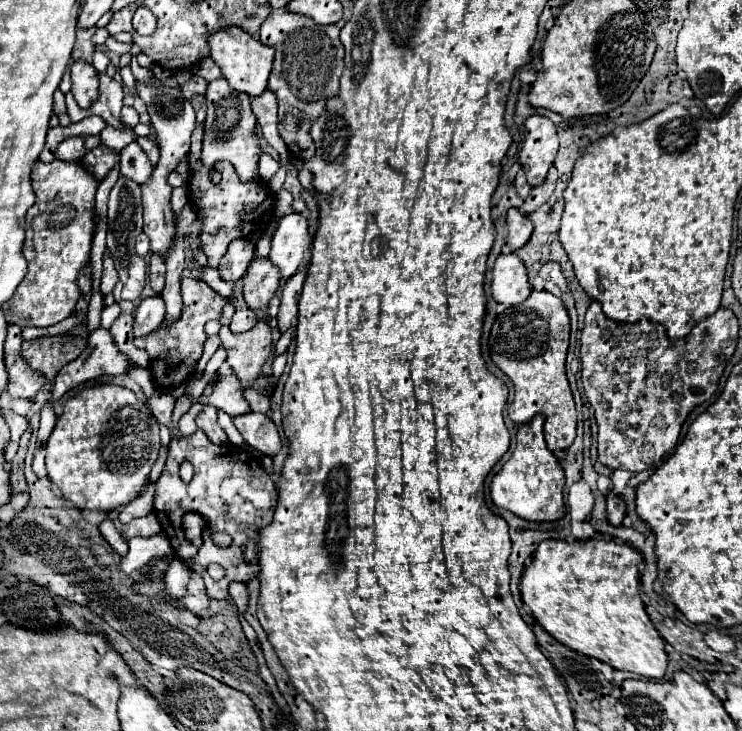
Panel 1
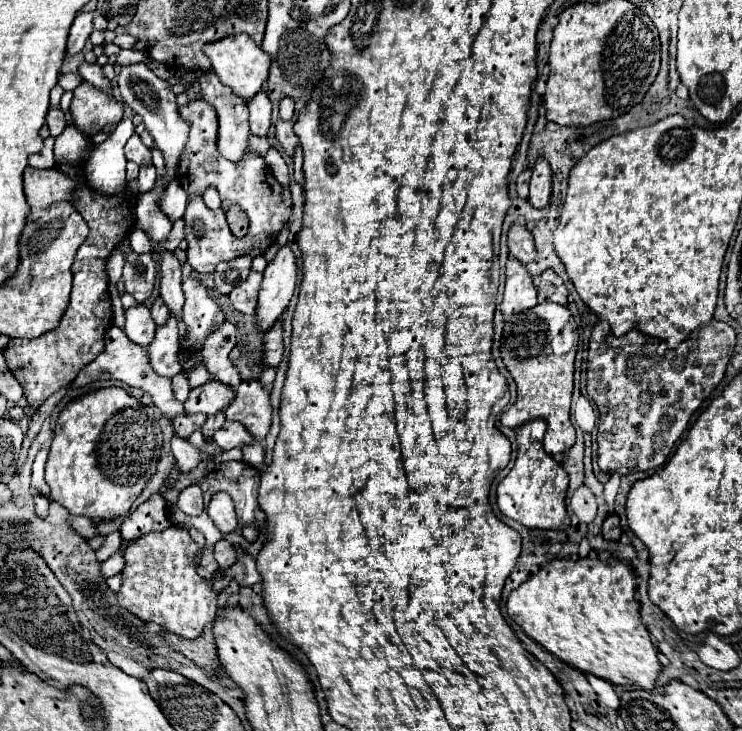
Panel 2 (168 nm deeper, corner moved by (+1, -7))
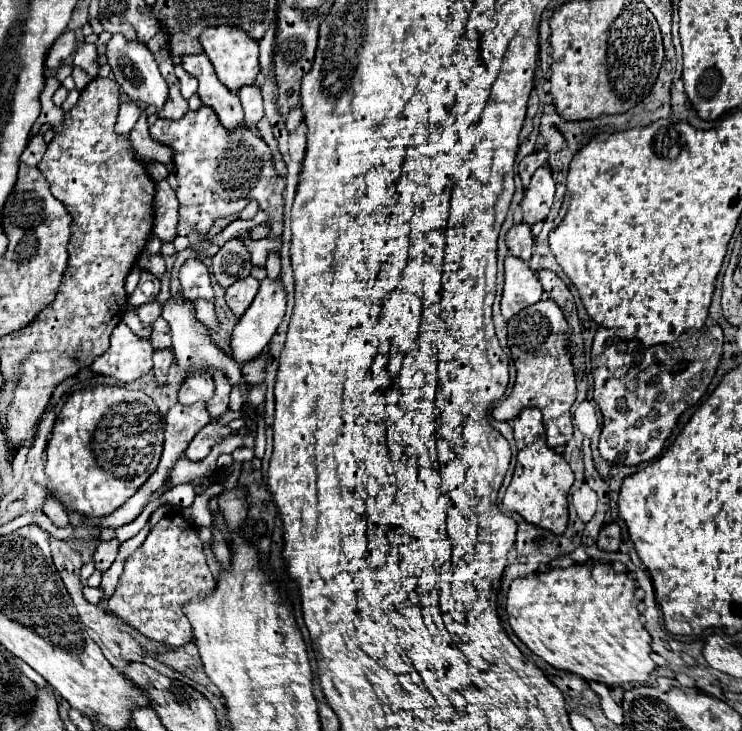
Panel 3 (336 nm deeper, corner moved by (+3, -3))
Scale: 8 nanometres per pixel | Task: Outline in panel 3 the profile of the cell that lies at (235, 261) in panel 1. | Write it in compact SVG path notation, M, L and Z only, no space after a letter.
M241 240L227 242L213 256L213 276L223 288L229 288L233 282L249 276L251 268L253 264L251 264L249 252Z

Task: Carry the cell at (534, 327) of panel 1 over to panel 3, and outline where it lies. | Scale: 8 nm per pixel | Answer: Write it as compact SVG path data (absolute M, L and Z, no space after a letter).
M541 300L515 314L509 322L507 342L517 368L517 384L509 398L493 408L495 420L513 420L525 406L535 406L543 412L547 430L547 444L551 448L565 446L573 436L571 404L575 402L575 368L571 362L569 340L571 326L563 316L563 310L553 300Z

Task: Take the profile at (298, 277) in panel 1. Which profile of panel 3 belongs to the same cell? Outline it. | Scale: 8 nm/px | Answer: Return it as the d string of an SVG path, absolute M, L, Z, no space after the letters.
M265 354L257 356L257 358L251 360L251 362L243 362L243 364L241 364L243 378L245 378L245 382L247 382L249 386L259 384L259 382L265 380L265 364L267 364L267 356L265 356Z

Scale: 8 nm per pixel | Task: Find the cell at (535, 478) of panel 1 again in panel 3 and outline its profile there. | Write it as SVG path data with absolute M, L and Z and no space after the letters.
M525 408L515 420L515 442L517 442L517 464L509 488L503 496L503 506L509 512L521 514L529 524L563 534L567 530L567 494L573 484L573 472L561 454L553 452L545 442L545 424L537 408Z

